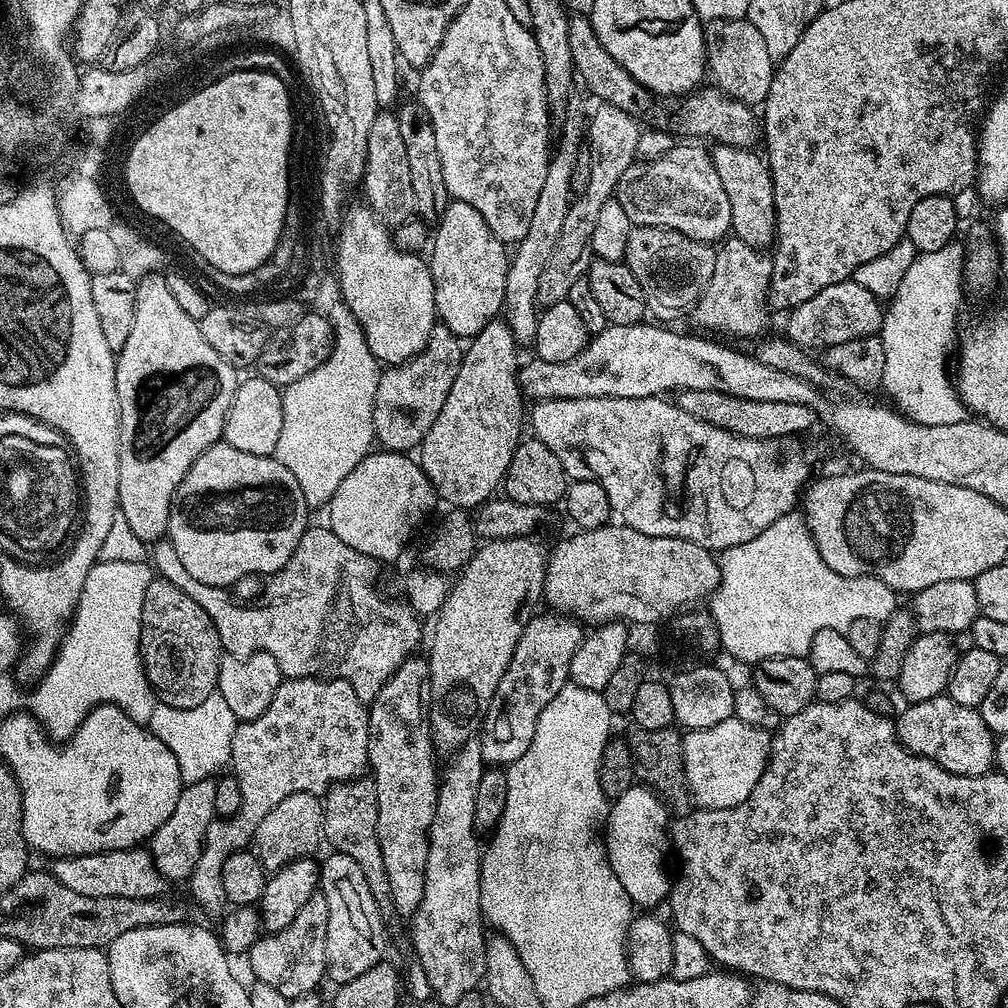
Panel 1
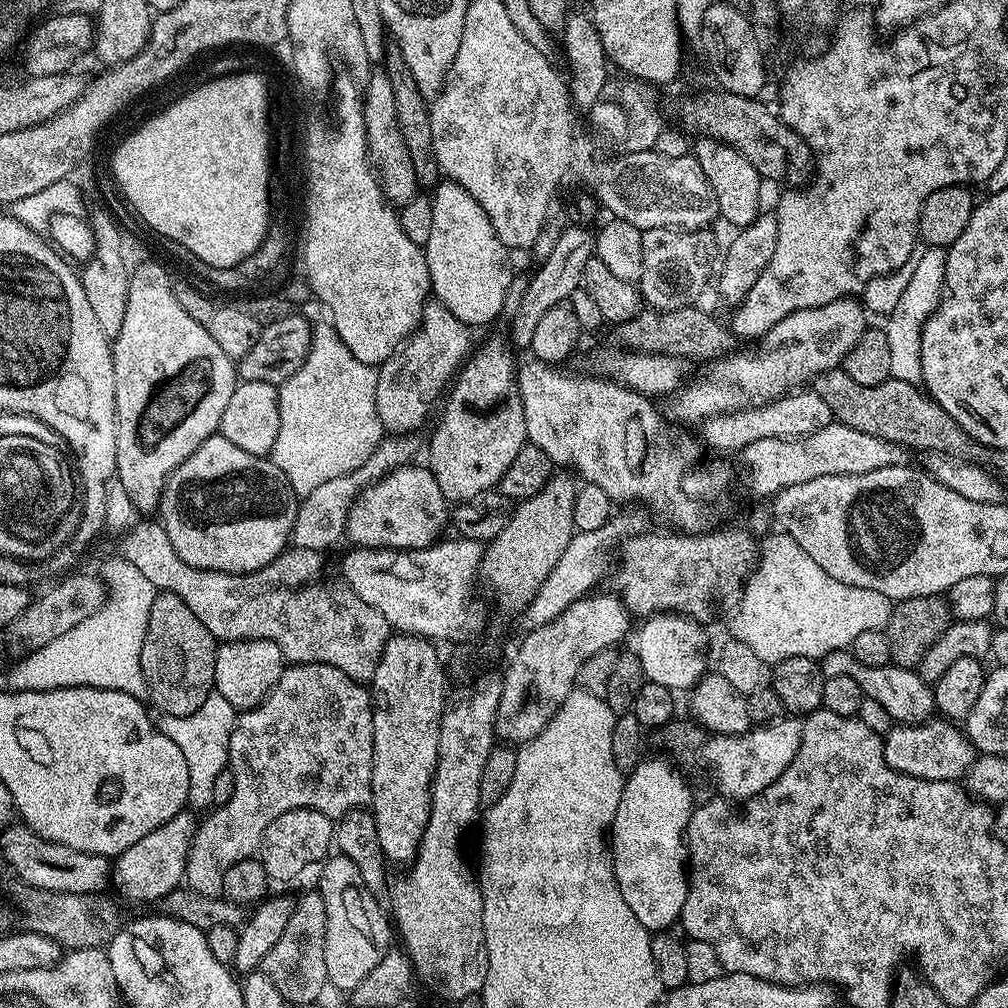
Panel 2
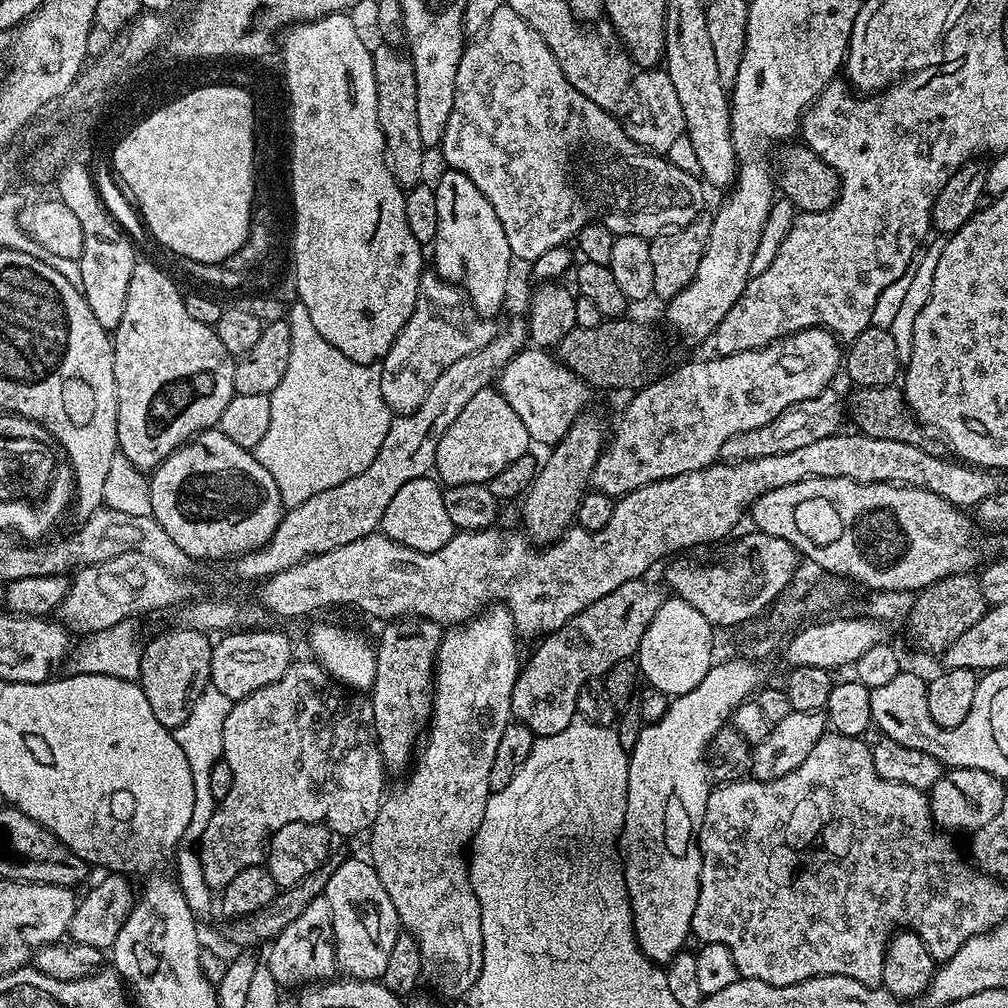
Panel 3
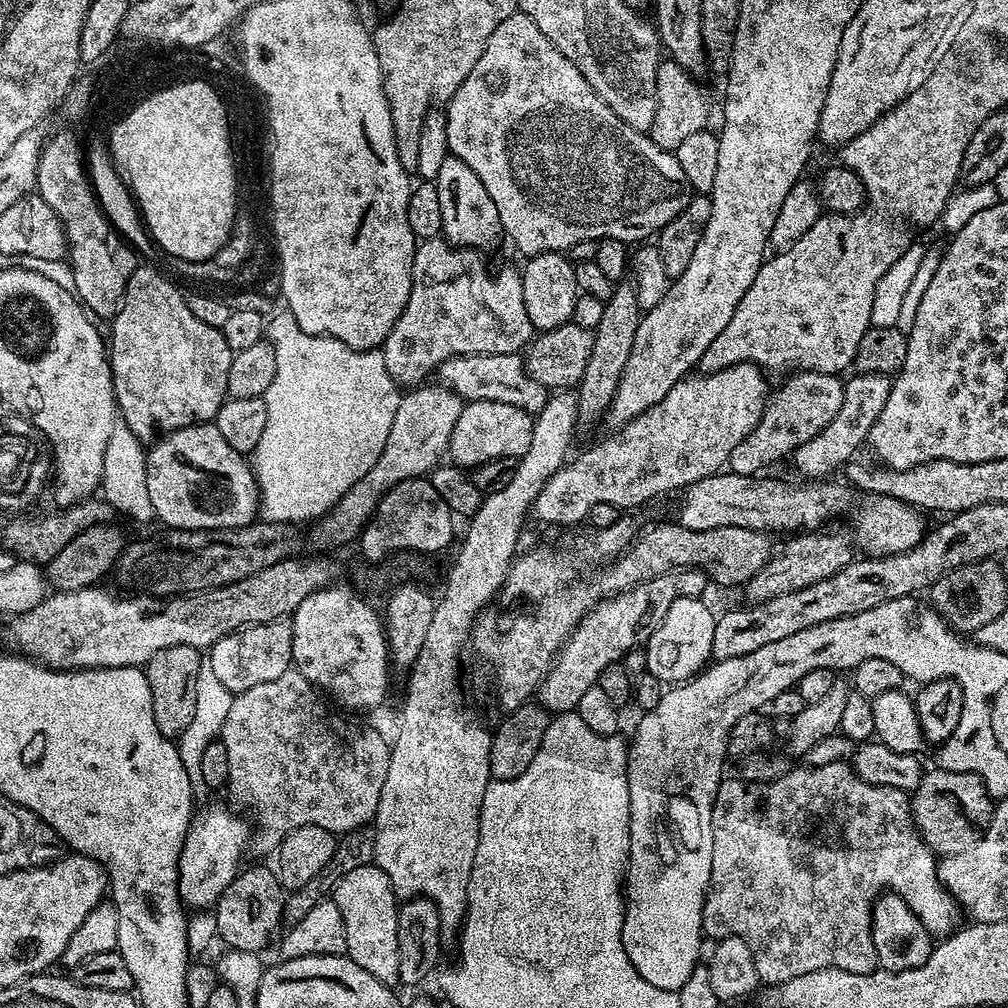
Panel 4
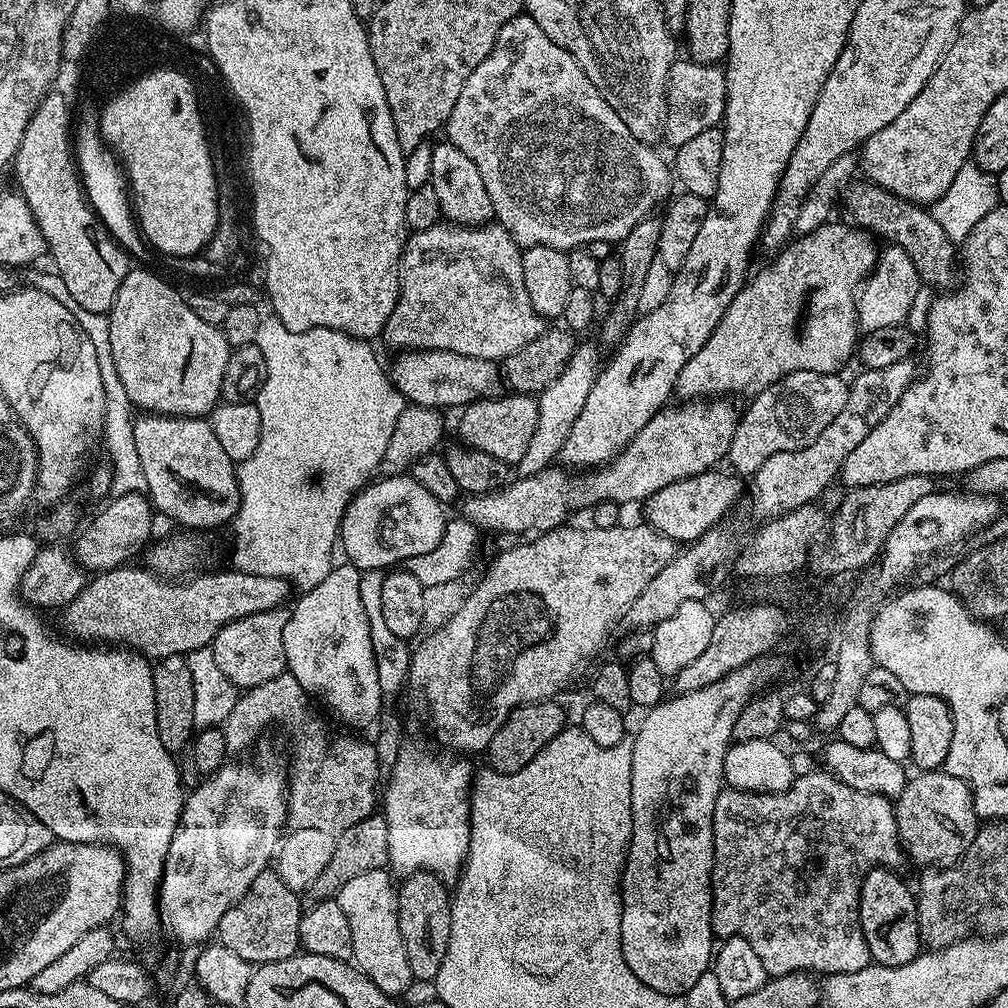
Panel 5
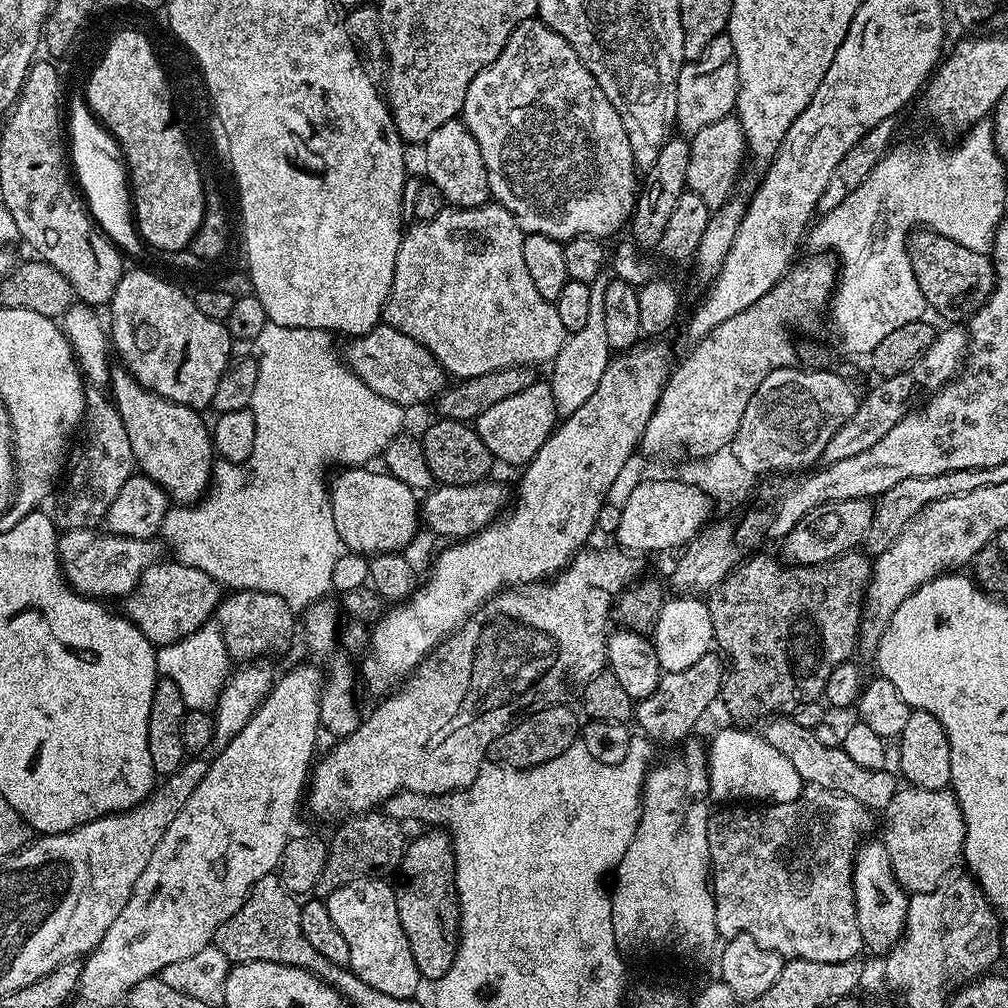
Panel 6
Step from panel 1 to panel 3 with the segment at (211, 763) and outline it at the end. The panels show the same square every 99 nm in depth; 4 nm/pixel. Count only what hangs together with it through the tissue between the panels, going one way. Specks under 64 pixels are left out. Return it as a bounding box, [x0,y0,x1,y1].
[174,686,233,916]

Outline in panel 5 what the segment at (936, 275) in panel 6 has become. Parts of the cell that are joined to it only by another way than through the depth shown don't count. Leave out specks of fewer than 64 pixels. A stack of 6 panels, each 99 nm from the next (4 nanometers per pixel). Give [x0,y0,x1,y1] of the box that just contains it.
[843,178,957,290]

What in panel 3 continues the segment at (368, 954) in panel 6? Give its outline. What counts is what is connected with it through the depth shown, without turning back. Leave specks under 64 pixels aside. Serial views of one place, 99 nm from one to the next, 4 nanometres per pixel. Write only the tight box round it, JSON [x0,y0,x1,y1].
[322,859,398,981]

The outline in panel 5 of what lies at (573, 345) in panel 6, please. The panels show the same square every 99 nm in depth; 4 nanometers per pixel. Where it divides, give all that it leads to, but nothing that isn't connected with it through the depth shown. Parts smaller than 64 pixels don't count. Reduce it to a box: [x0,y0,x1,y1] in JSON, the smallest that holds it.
[518,343,601,477]

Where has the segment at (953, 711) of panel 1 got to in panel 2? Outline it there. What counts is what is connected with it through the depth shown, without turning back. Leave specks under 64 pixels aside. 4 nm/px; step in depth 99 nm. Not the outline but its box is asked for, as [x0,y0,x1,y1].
[883,718,978,780]

